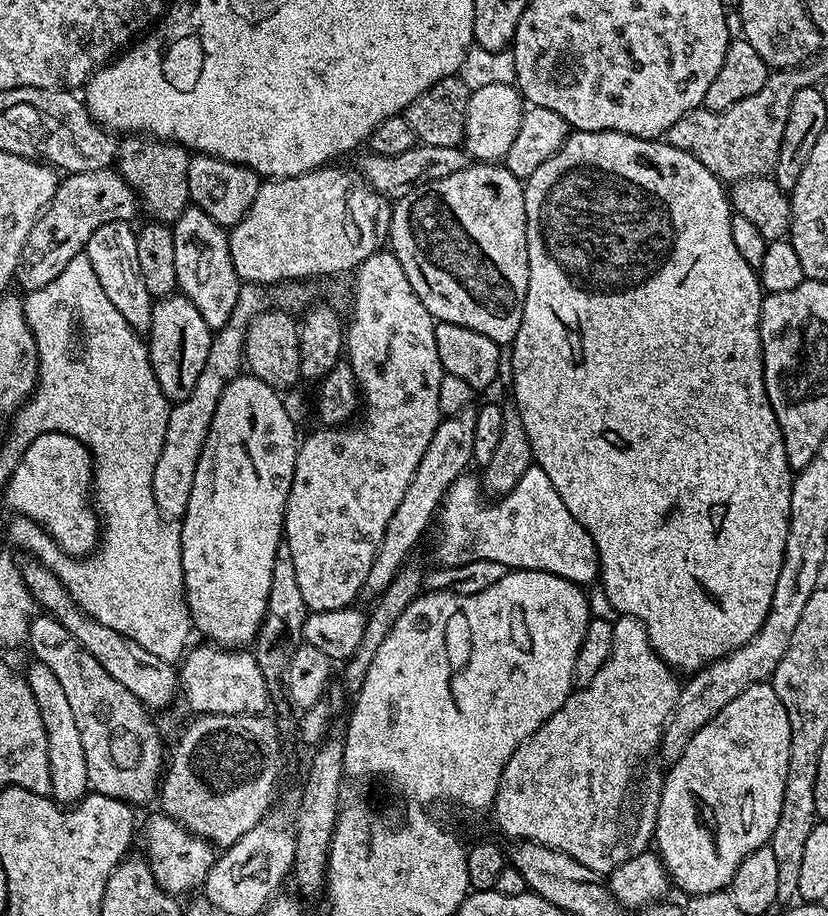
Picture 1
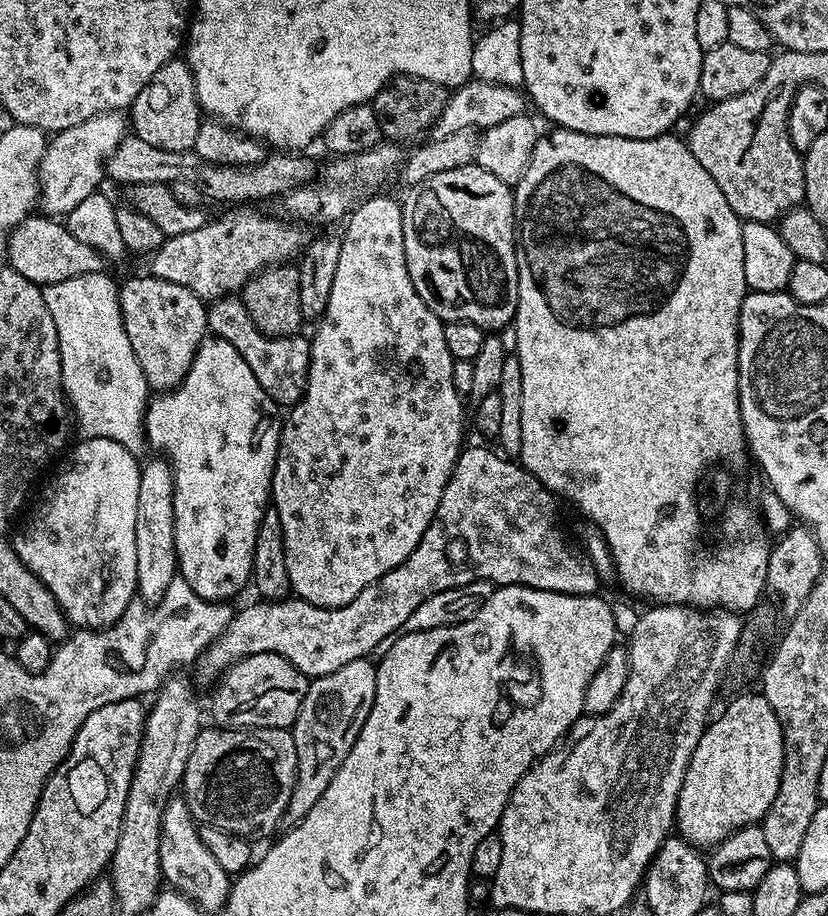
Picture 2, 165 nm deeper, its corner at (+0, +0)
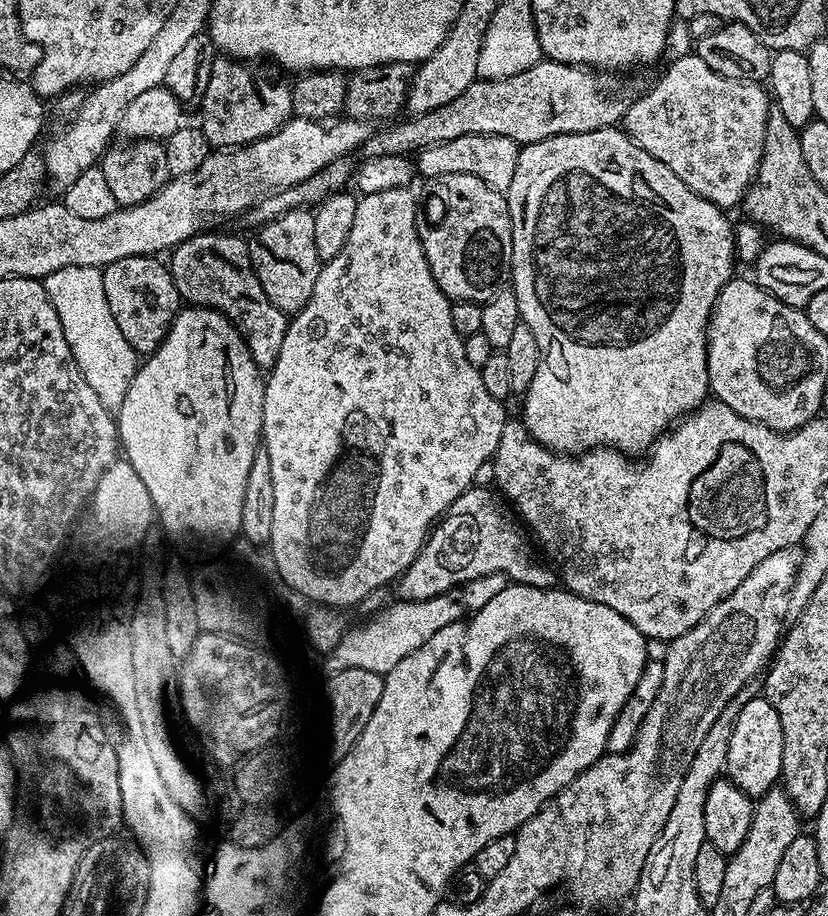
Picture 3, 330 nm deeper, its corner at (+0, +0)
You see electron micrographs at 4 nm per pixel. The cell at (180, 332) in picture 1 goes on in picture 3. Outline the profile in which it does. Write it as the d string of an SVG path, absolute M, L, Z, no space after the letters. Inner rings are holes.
M155 255L118 258L118 262L105 264L104 285L106 302L110 302L110 314L118 322L118 330L137 354L147 354L164 341L168 327L182 307L178 290L172 281L167 263L159 264Z

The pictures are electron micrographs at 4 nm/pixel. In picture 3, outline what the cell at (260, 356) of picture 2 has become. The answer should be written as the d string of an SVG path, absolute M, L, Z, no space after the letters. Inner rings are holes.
M201 231L171 249L172 260L169 259L167 265L174 286L181 301L192 306L212 308L227 317L240 331L255 364L267 370L277 360L278 351L282 348L289 317L278 306L274 306L270 298L266 298L266 290L262 290L262 282L258 282L252 266L248 240L231 236L228 232L208 231Z

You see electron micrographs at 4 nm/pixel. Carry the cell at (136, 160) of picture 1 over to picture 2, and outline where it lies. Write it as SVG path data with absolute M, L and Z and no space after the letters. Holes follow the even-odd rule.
M171 59L163 64L142 86L138 98L130 105L130 128L142 142L158 146L167 152L191 152L195 149L198 130L202 123L200 101L196 99L196 83L192 69L183 60Z

